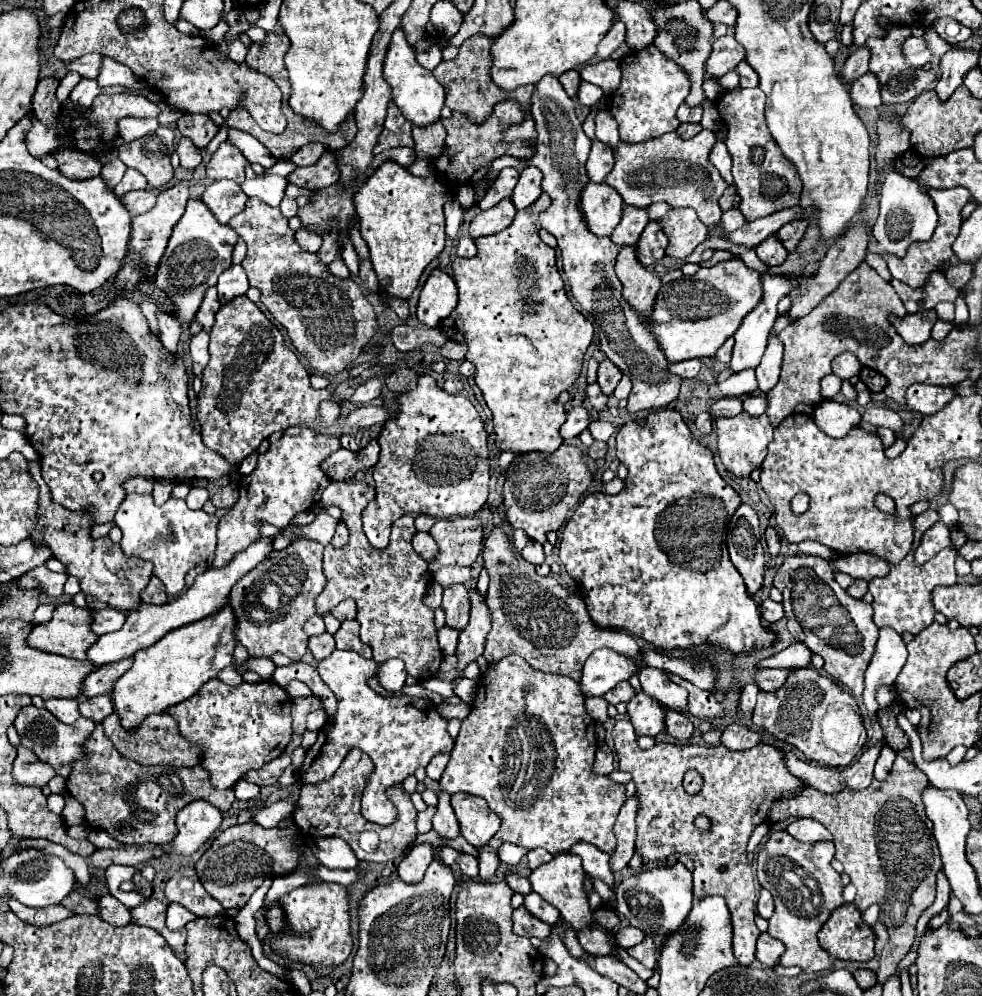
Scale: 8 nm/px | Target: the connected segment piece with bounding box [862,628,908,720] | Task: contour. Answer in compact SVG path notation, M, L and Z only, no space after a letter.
M882 628L878 644L876 644L876 652L866 670L866 688L862 694L868 716L872 720L876 720L876 712L880 708L874 698L878 686L882 686L882 684L892 686L896 682L896 676L900 674L902 666L906 664L906 658L908 658L908 650L906 650L902 636L898 632L894 632L892 628Z

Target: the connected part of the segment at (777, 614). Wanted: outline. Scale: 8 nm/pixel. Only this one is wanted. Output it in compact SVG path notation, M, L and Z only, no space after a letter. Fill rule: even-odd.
M764 600L762 606L760 606L760 614L762 614L762 618L766 622L774 624L774 622L778 622L784 616L784 608L782 608L782 604L776 604L772 600Z

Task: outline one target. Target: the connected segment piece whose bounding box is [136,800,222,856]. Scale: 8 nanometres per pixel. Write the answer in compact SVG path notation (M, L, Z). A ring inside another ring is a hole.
M196 800L178 812L178 818L176 818L178 836L170 844L156 845L150 843L136 847L160 847L166 848L170 854L190 856L218 830L220 822L222 822L222 812L216 806L212 806L206 800Z

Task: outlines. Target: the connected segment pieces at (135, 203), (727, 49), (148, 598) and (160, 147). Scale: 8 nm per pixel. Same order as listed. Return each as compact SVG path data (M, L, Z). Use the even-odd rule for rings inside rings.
M136 190L136 192L130 192L122 198L122 204L130 210L132 216L136 214L144 214L148 212L154 204L156 204L156 192L152 190Z
M726 34L712 44L712 54L706 62L706 74L708 76L724 76L730 70L736 70L736 64L740 64L746 58L744 48L736 42L734 34Z
M152 576L152 580L150 580L148 586L142 590L140 596L142 596L142 600L148 602L148 604L164 604L164 602L168 600L162 582L160 582L156 576Z
M160 126L154 134L118 148L120 160L148 178L150 188L162 188L174 178L170 154L174 152L174 130Z

